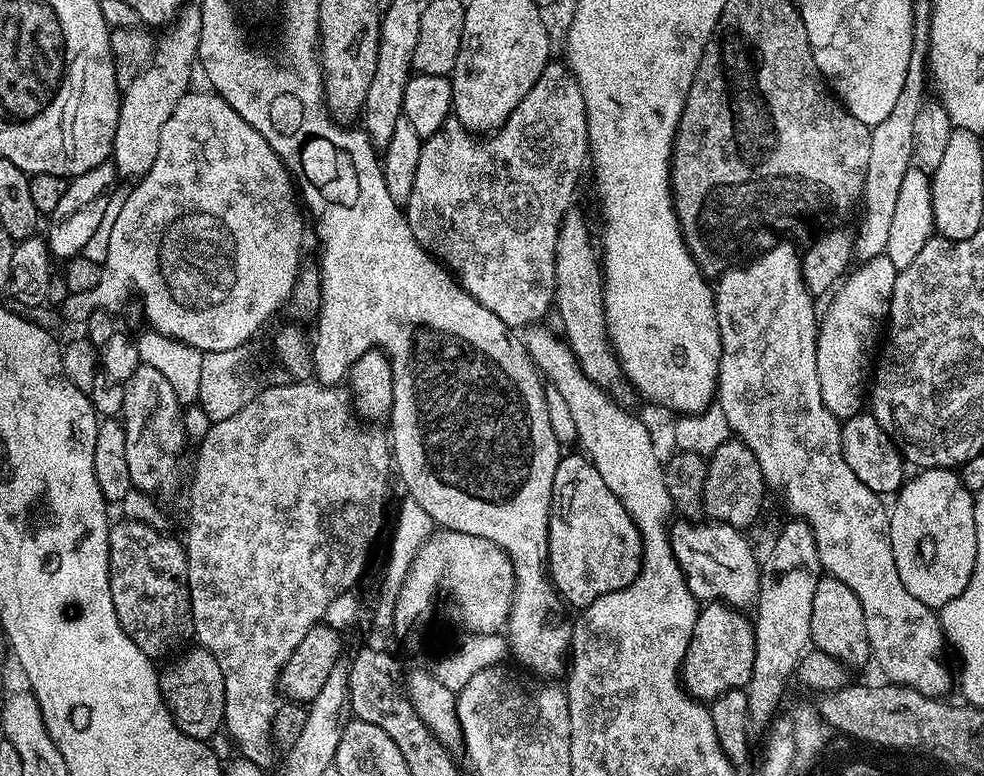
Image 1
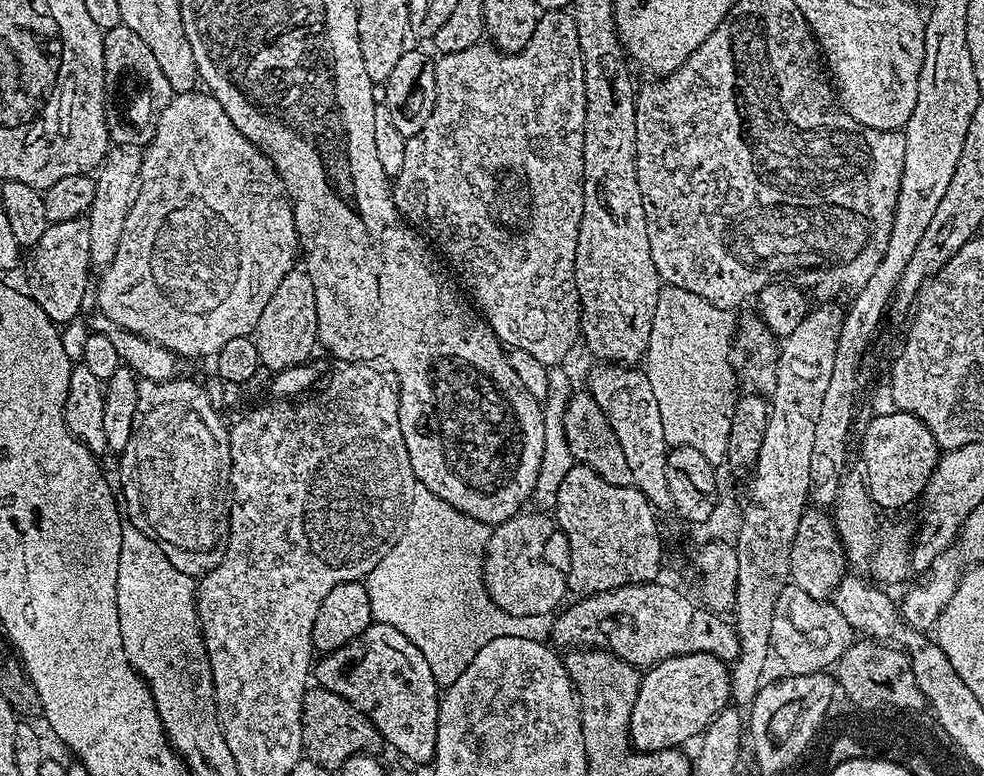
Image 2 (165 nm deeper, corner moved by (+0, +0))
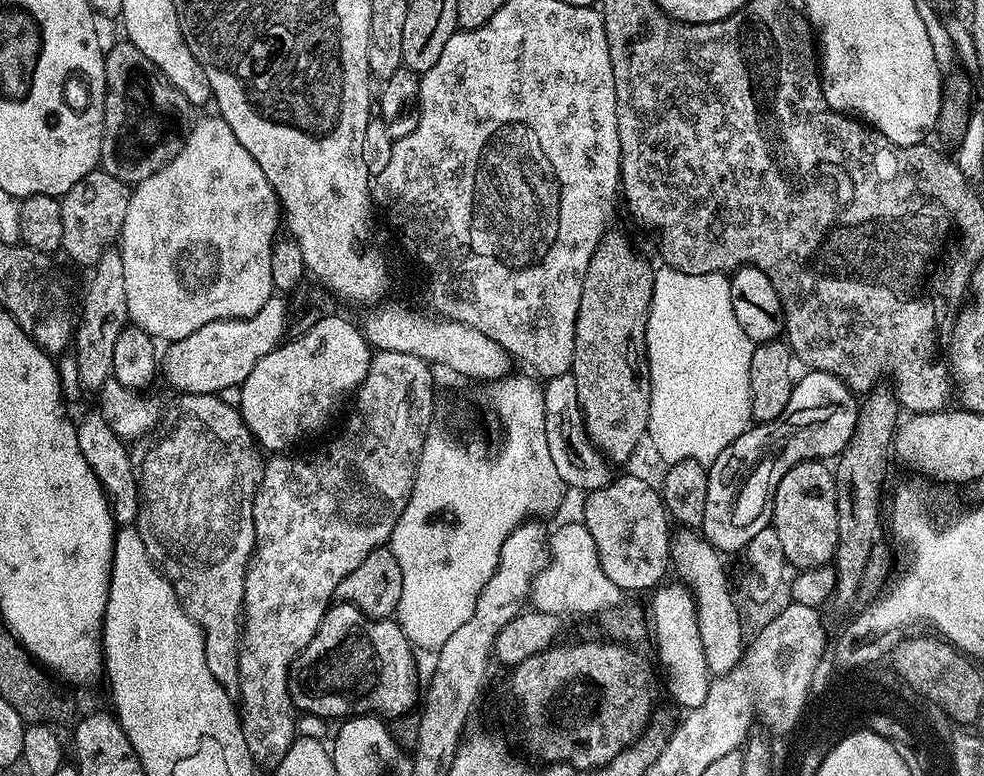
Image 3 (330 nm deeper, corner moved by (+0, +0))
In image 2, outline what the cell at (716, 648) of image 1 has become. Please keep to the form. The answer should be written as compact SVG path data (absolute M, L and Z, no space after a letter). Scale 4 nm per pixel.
M682 654L653 664L641 675L638 698L634 700L634 710L630 716L628 732L633 749L637 752L661 752L667 748L680 748L687 740L695 741L708 729L708 723L722 709L729 707L731 695L729 665L714 654Z

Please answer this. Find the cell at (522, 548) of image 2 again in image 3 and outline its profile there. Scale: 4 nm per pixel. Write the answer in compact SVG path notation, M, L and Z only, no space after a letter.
M583 522L553 527L548 537L548 551L548 563L532 579L530 604L535 611L553 612L559 616L564 612L604 614L621 603L621 590L606 578L606 570L602 570L602 564L598 562L594 538L590 538L590 530L586 530Z

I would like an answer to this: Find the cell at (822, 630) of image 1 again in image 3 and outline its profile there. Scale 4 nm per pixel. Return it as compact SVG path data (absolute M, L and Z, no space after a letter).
M804 458L778 482L772 507L773 528L782 542L787 563L793 569L831 565L838 546L838 506L836 478L831 467L816 458Z

